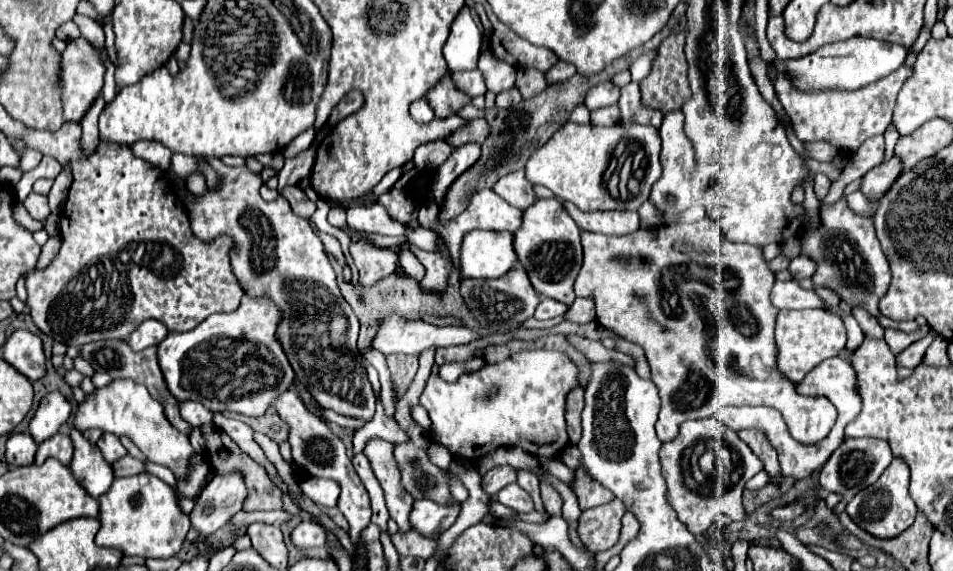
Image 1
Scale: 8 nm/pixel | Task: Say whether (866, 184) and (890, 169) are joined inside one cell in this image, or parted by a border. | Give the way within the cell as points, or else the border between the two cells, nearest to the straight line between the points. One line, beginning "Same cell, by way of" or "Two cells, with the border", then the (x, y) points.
Same cell, by way of (881, 179)

